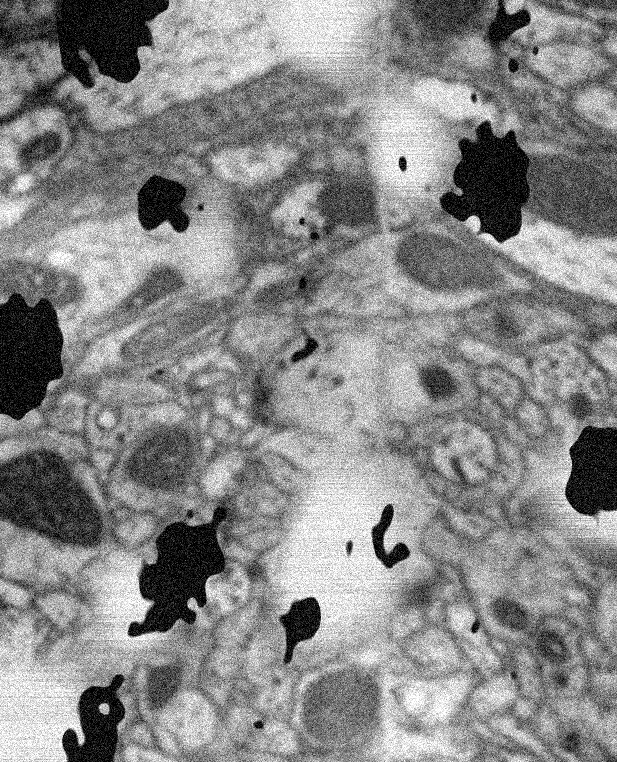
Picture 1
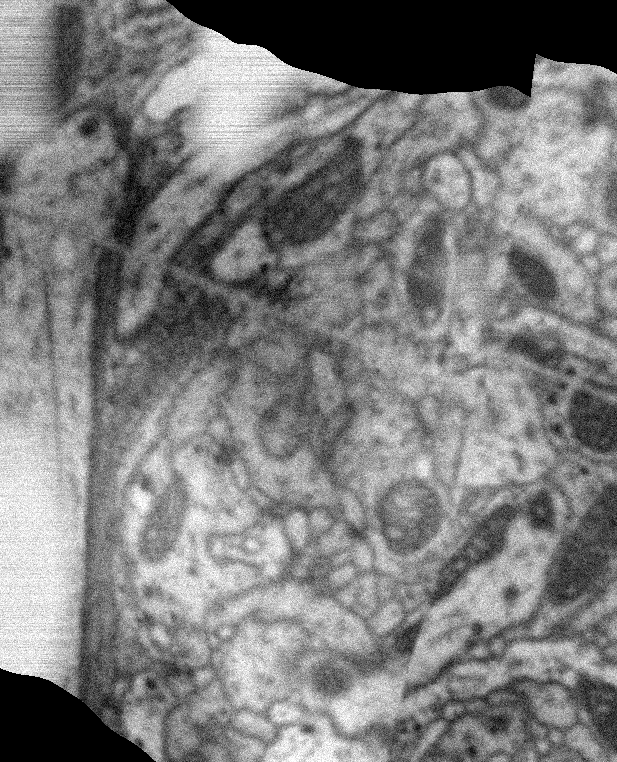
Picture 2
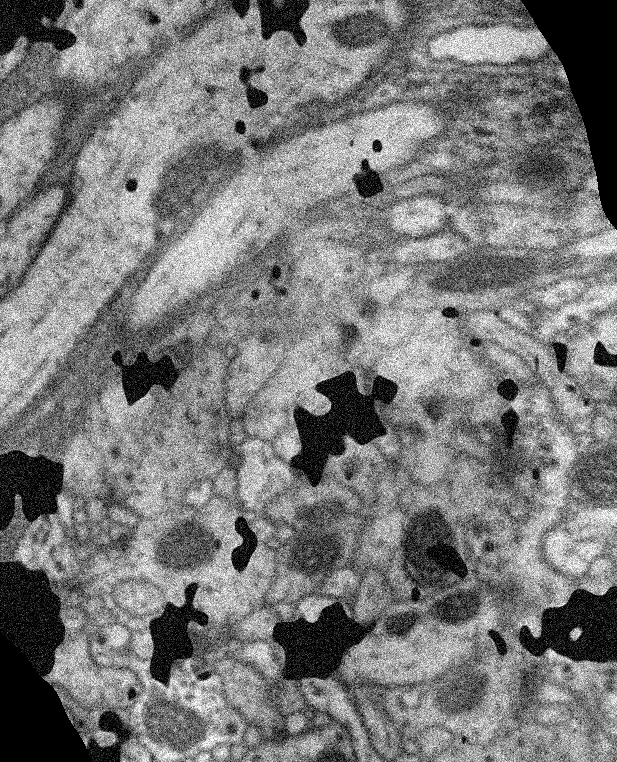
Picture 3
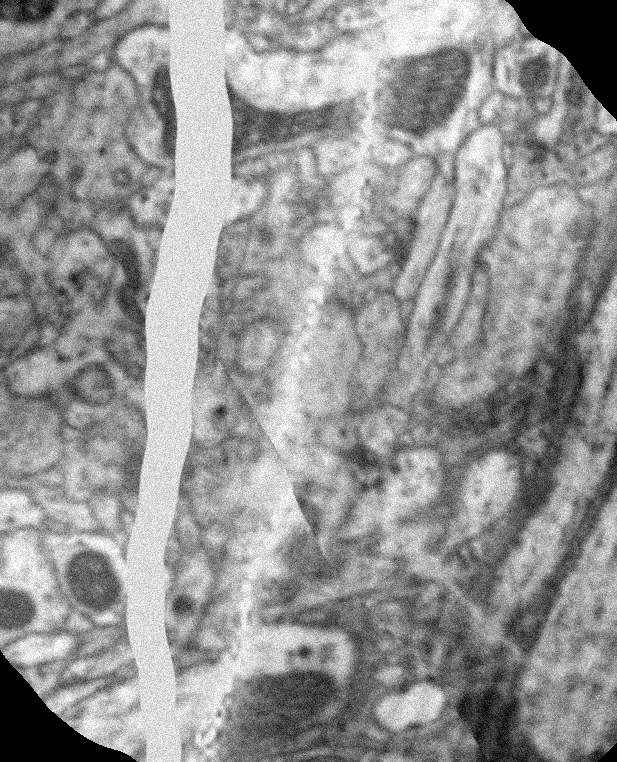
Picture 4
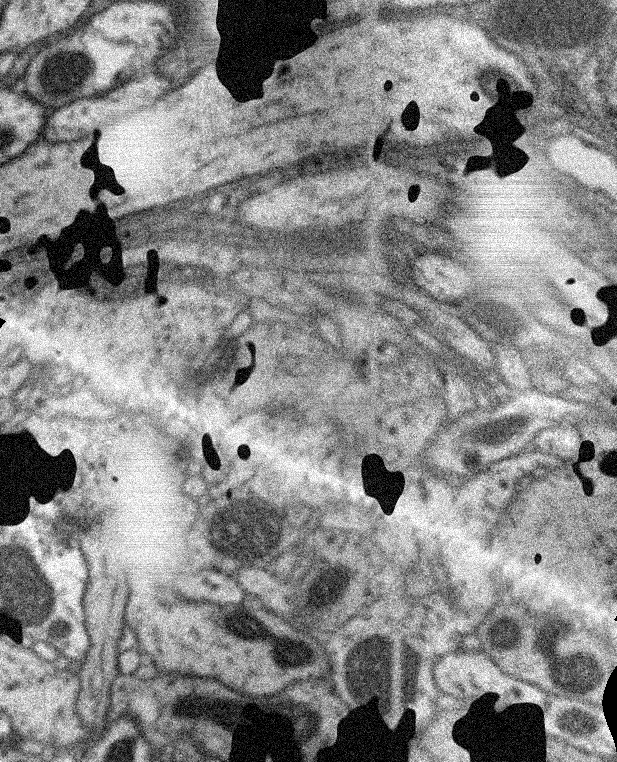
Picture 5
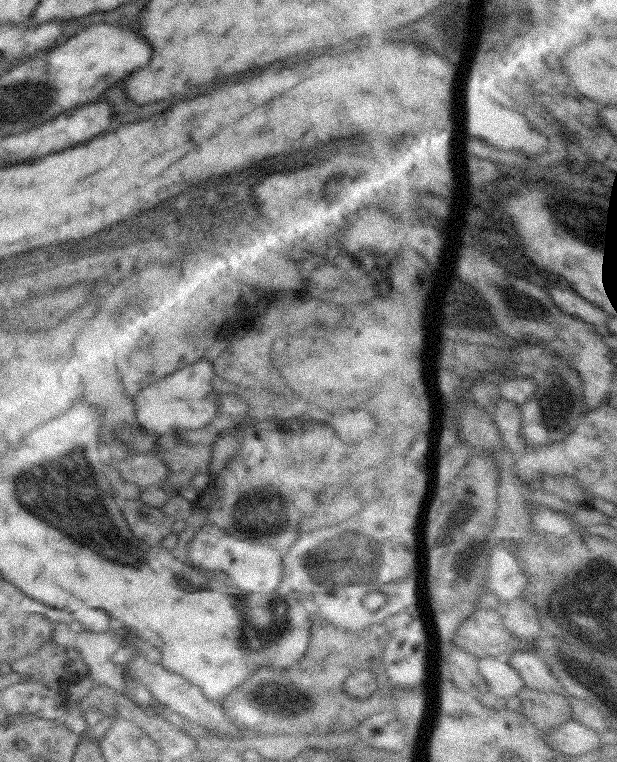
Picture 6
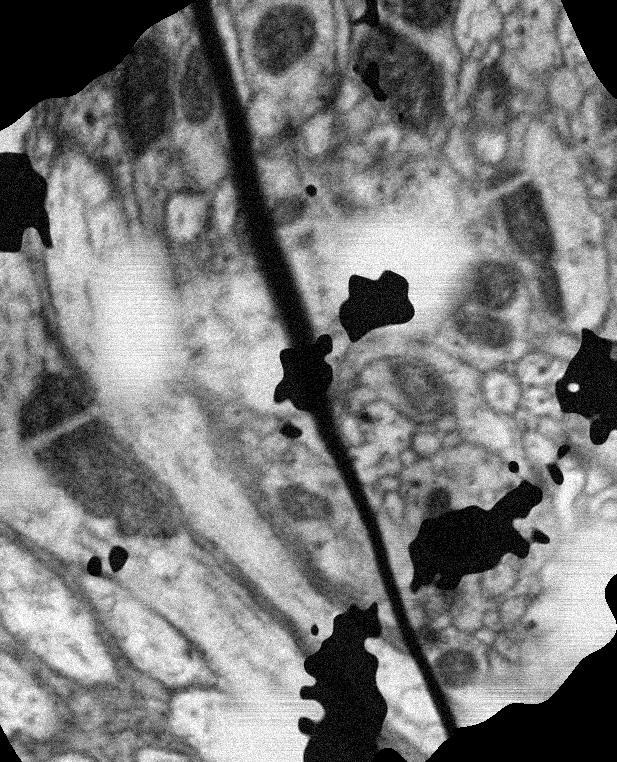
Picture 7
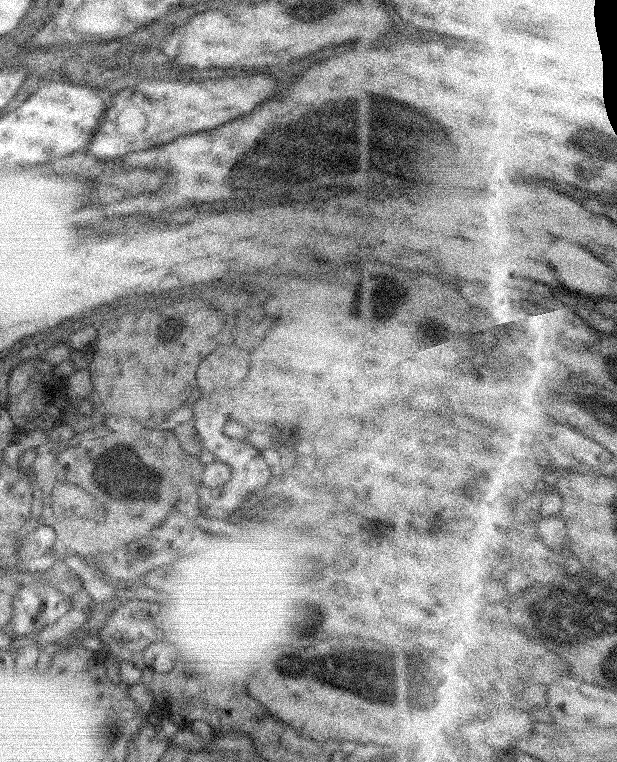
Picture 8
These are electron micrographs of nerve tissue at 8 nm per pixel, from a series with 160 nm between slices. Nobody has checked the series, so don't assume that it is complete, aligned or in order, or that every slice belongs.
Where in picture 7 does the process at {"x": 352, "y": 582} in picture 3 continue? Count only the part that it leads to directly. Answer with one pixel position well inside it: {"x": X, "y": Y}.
{"x": 502, "y": 389}

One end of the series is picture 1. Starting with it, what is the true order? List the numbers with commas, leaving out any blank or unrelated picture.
1, 4, 6, 2, 5, 3, 7, 8

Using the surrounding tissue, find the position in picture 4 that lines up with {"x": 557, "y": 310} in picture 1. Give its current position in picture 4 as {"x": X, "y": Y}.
{"x": 210, "y": 636}

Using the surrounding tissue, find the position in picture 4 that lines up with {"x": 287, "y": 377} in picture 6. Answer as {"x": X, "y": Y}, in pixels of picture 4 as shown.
{"x": 337, "y": 327}

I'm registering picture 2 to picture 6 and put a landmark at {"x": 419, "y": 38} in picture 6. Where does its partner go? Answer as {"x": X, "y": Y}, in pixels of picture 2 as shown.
{"x": 17, "y": 165}

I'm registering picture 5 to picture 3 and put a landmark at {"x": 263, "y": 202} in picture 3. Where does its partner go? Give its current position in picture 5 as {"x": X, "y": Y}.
{"x": 357, "y": 200}

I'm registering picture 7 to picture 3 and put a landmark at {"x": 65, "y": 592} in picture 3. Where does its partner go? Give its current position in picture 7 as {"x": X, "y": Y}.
{"x": 477, "y": 649}

